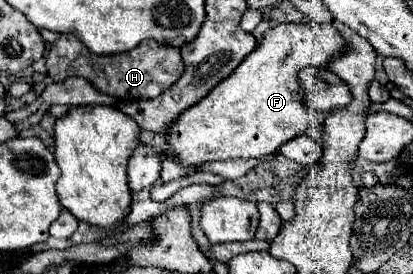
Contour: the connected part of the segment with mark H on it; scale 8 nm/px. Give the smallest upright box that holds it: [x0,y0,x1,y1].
[48,35,184,99]

